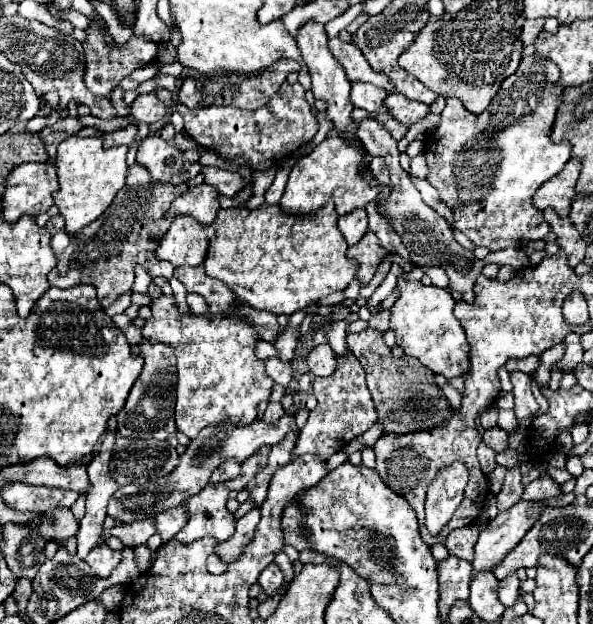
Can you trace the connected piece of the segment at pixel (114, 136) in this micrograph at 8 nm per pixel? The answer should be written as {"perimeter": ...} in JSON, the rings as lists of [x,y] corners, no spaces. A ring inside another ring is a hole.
{"perimeter":[[[130,124],[127,127],[123,128],[123,130],[116,132],[103,132],[101,135],[101,139],[103,140],[105,148],[120,145],[129,146],[129,144],[131,144],[131,142],[133,142],[135,138],[137,138],[137,126],[135,126],[135,124]]]}

